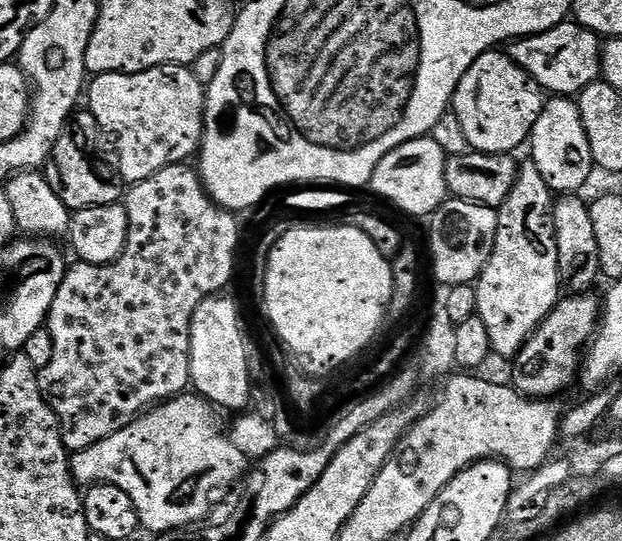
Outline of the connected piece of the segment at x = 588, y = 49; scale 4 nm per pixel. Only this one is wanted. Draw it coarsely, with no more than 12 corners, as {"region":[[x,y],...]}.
{"region":[[567,20],[509,43],[550,96],[602,77],[603,39]]}

